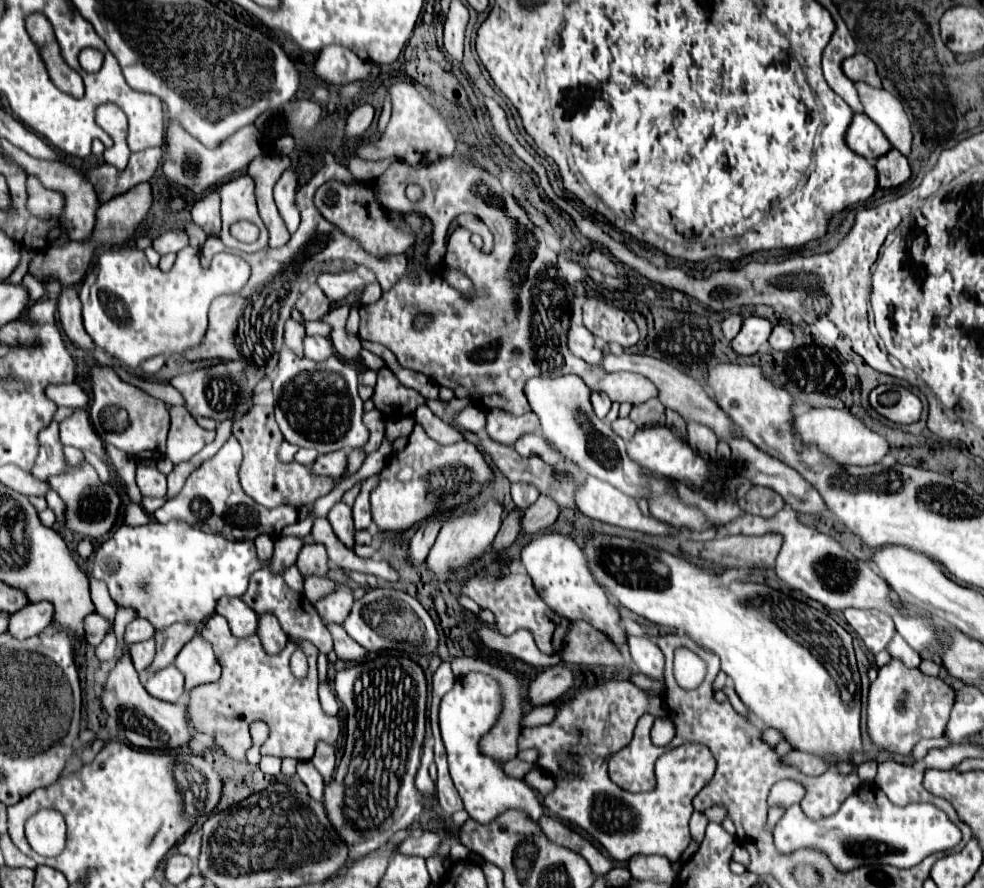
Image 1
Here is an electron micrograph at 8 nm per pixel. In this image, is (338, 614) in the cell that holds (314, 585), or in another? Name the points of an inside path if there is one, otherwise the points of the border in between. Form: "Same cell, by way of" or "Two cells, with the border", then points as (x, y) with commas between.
Two cells, with the border (314, 605), (316, 605), (317, 600), (320, 600), (321, 598), (324, 598), (325, 596), (328, 596), (330, 593), (334, 592), (337, 581)

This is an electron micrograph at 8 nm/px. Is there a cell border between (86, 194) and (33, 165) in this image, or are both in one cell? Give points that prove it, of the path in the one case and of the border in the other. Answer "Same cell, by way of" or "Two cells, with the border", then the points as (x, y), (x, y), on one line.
Same cell, by way of (58, 181)

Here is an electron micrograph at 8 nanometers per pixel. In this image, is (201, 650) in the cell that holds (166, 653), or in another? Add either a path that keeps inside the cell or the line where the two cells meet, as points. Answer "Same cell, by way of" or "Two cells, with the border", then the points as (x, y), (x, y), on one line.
Two cells, with the border (174, 665), (181, 648), (199, 632)

